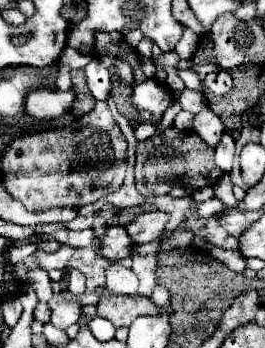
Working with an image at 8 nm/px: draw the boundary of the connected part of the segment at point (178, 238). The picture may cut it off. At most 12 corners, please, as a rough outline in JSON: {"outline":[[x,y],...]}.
{"outline":[[183,227],[167,231],[161,241],[163,249],[173,249],[173,243],[185,245],[193,233]]}

